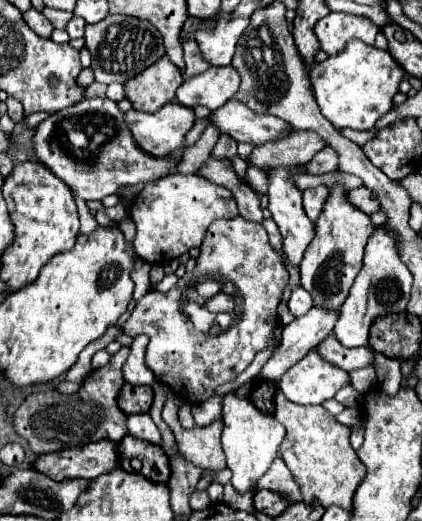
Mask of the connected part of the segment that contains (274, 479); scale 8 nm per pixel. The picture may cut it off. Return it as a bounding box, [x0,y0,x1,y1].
[255,457,301,503]

